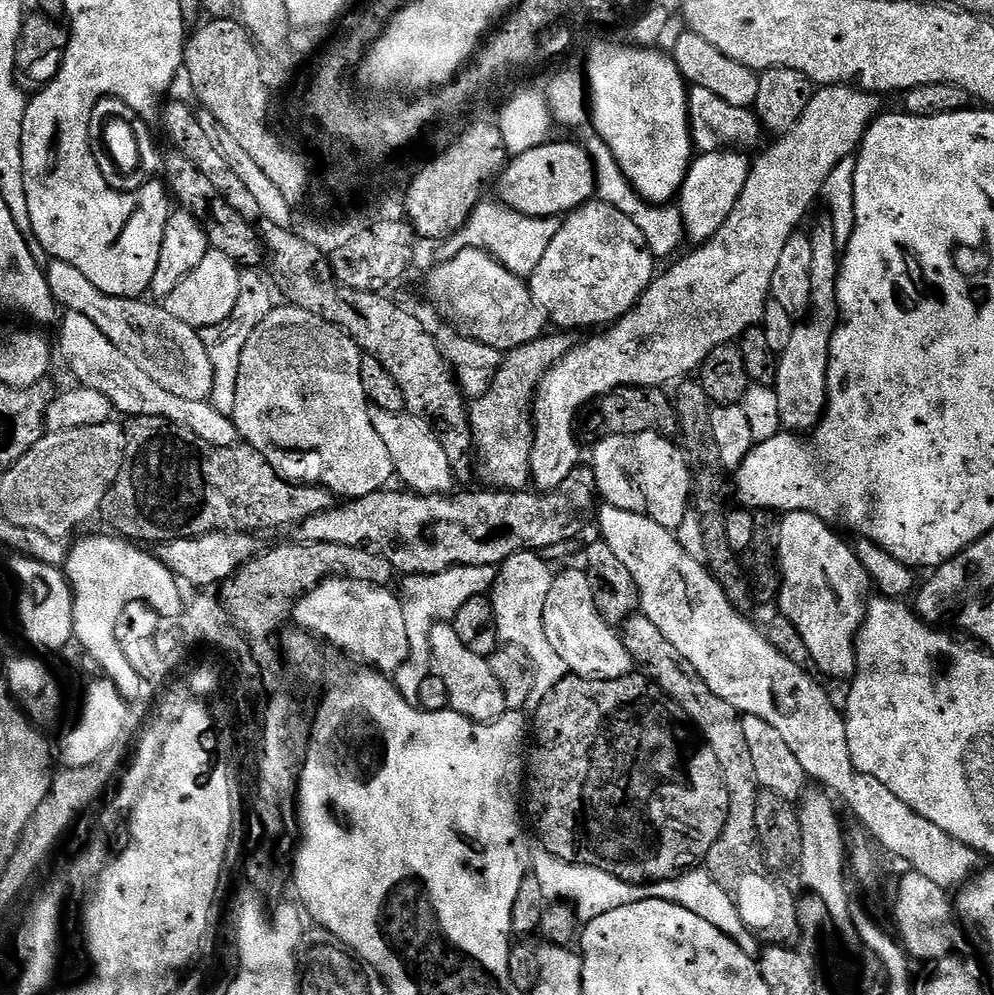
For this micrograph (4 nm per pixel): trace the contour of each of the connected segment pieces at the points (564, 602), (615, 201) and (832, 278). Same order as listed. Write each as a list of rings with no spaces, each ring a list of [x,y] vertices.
[[[572,568],[553,579],[550,594],[546,598],[544,627],[554,637],[564,663],[577,676],[590,676],[597,680],[613,680],[629,675],[634,661],[630,650],[624,644],[623,635],[616,632],[605,620],[596,605],[594,581],[587,571]]]
[[[595,132],[589,133],[589,137],[584,140],[584,145],[595,166],[597,197],[602,201],[614,205],[616,209],[622,210],[626,215],[631,217],[635,224],[643,230],[643,234],[647,238],[647,242],[654,256],[663,258],[663,256],[670,255],[679,246],[681,240],[683,242],[686,234],[684,231],[684,220],[681,218],[679,209],[674,206],[653,206],[651,203],[648,203],[642,195],[635,190],[631,180],[628,179],[620,163],[618,163],[615,154],[608,150],[608,145],[601,136]]]
[[[831,219],[824,221],[810,232],[814,262],[810,262],[812,275],[812,307],[806,319],[792,332],[784,352],[779,353],[776,365],[775,390],[778,394],[780,423],[788,430],[815,429],[828,406],[828,359],[830,342],[836,332],[840,310],[836,306],[836,279],[840,277],[841,249],[834,238]]]

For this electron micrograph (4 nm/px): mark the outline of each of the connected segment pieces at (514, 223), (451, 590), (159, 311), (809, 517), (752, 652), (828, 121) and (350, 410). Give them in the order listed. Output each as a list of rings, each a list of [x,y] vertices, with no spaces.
[[[481,202],[472,211],[468,223],[459,232],[443,241],[445,253],[460,252],[463,248],[483,248],[517,276],[531,277],[538,262],[542,262],[550,242],[554,242],[554,234],[558,234],[561,221],[555,216],[528,216],[525,212],[517,212],[515,208],[503,202],[488,203]]]
[[[487,564],[486,566],[472,567],[470,565],[460,565],[458,567],[448,568],[444,572],[429,572],[427,574],[412,574],[407,577],[408,585],[402,591],[402,599],[404,601],[404,613],[408,619],[408,633],[410,634],[410,648],[412,653],[408,656],[406,665],[407,671],[412,671],[414,681],[407,676],[405,669],[400,669],[394,674],[394,684],[400,691],[401,696],[408,704],[419,705],[421,696],[421,681],[425,676],[429,675],[430,669],[434,664],[432,655],[432,641],[430,633],[437,622],[448,622],[455,617],[458,610],[462,610],[462,606],[466,606],[466,602],[470,602],[472,596],[485,595],[491,589],[492,583],[495,582],[499,567],[495,564]]]
[[[52,258],[49,261],[46,264],[46,275],[50,290],[63,303],[65,300],[71,311],[91,317],[102,316],[116,322],[124,321],[126,327],[133,328],[140,335],[141,350],[157,364],[155,367],[161,373],[169,372],[170,375],[177,376],[186,387],[193,388],[196,391],[193,393],[196,394],[204,394],[211,389],[215,382],[215,368],[211,362],[209,345],[205,337],[200,337],[196,333],[199,331],[187,320],[174,315],[167,307],[159,308],[156,304],[147,304],[144,298],[112,295],[104,291],[70,261],[61,258]]]
[[[790,512],[783,517],[784,520],[780,524],[780,560],[778,556],[778,601],[780,600],[780,607],[778,612],[790,619],[794,626],[798,628],[798,632],[802,634],[802,639],[806,641],[806,647],[817,663],[817,673],[833,676],[836,680],[847,681],[856,674],[856,635],[860,633],[860,627],[864,624],[864,613],[866,611],[866,599],[864,595],[870,589],[870,577],[868,571],[864,568],[864,563],[860,561],[857,549],[851,548],[838,533],[837,529],[833,527],[829,521],[815,515],[813,512]]]
[[[609,503],[599,509],[598,524],[599,520],[600,528],[604,531],[601,532],[603,539],[609,542],[620,540],[619,551],[626,557],[628,569],[632,571],[632,577],[640,591],[640,608],[670,638],[670,642],[678,646],[678,654],[682,654],[682,658],[686,658],[690,666],[694,666],[696,673],[714,694],[718,694],[731,708],[735,708],[737,713],[744,716],[757,715],[774,726],[790,749],[794,750],[794,755],[805,768],[806,776],[822,785],[833,797],[841,796],[860,819],[859,827],[881,849],[884,847],[886,851],[901,856],[911,871],[925,875],[930,878],[930,882],[938,882],[938,886],[945,890],[959,890],[977,875],[978,854],[973,848],[958,842],[958,838],[950,838],[950,834],[934,826],[934,822],[926,822],[922,814],[910,810],[910,806],[906,806],[906,802],[902,802],[902,798],[894,795],[888,787],[882,786],[878,778],[862,774],[856,769],[854,758],[850,756],[850,746],[846,742],[846,726],[841,709],[832,705],[823,686],[815,680],[817,677],[784,656],[761,629],[759,632],[747,620],[749,617],[732,604],[725,592],[725,585],[697,557],[685,552],[673,529],[663,528],[655,518],[644,512],[631,512]]]
[[[825,84],[817,87],[812,93],[810,102],[806,106],[806,110],[802,114],[802,118],[798,118],[798,122],[794,122],[794,126],[788,132],[783,133],[779,137],[777,144],[772,144],[764,153],[761,154],[757,160],[751,161],[748,177],[746,178],[746,186],[742,186],[742,194],[738,194],[738,202],[734,202],[734,210],[730,210],[730,218],[726,218],[726,222],[722,222],[722,226],[718,230],[718,234],[714,234],[708,240],[703,241],[699,246],[693,250],[689,256],[681,258],[677,264],[672,264],[668,269],[661,271],[659,274],[653,276],[652,285],[640,295],[640,303],[636,307],[629,310],[625,316],[620,317],[615,324],[605,327],[601,336],[592,336],[589,340],[573,343],[572,349],[565,354],[565,356],[557,362],[557,364],[548,371],[542,378],[540,389],[536,392],[536,399],[534,401],[534,423],[536,426],[536,434],[534,436],[534,450],[532,451],[531,466],[532,478],[531,483],[535,485],[541,493],[552,491],[553,488],[562,486],[562,482],[566,482],[566,478],[570,478],[570,474],[574,469],[581,467],[582,460],[580,460],[580,444],[576,441],[576,415],[587,406],[588,403],[599,401],[601,396],[607,392],[612,392],[615,388],[660,388],[661,386],[668,386],[671,380],[680,382],[689,374],[695,373],[703,364],[706,357],[708,357],[713,350],[721,348],[723,344],[731,344],[739,341],[740,337],[744,335],[746,330],[757,327],[761,323],[760,320],[764,316],[764,307],[770,304],[770,297],[772,294],[772,279],[774,278],[774,270],[778,266],[778,261],[782,255],[782,250],[786,246],[786,242],[790,242],[792,236],[797,235],[800,223],[804,220],[804,215],[812,208],[812,203],[815,200],[821,199],[824,183],[826,178],[830,178],[830,170],[834,170],[834,166],[838,166],[838,162],[842,162],[842,158],[853,155],[859,149],[860,141],[868,133],[868,128],[872,125],[873,120],[881,115],[882,108],[880,108],[881,97],[879,95],[866,92],[859,86],[852,84]]]
[[[291,302],[277,306],[259,322],[242,350],[234,420],[248,435],[245,437],[261,436],[265,445],[273,444],[284,452],[293,452],[296,468],[304,475],[301,477],[311,477],[308,475],[313,468],[317,481],[326,482],[327,487],[337,493],[345,492],[343,495],[348,498],[379,492],[388,479],[397,475],[396,462],[368,409],[370,401],[362,378],[363,361],[359,343],[341,325]]]

